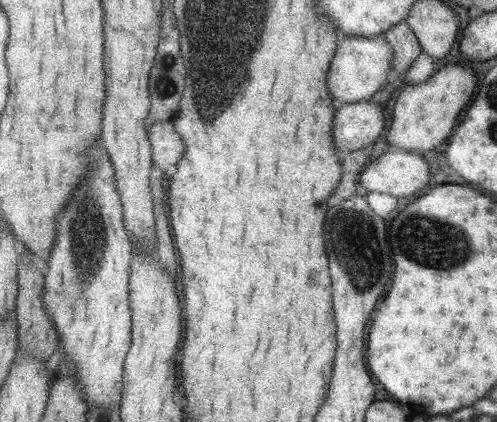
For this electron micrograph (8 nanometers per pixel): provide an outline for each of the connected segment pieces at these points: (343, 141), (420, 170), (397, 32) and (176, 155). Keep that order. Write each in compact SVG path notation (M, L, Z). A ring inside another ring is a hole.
M374 99L345 103L334 110L332 136L336 151L369 149L385 128L385 116Z
M384 150L360 173L358 183L368 192L409 196L429 182L429 166L416 152Z
M401 21L395 24L395 26L388 28L381 35L389 43L389 47L391 47L390 74L394 74L395 71L402 74L405 73L421 51L413 31L411 31L405 21Z
M170 121L155 122L147 128L148 140L151 144L151 162L153 170L165 170L173 166L183 156L184 143L175 132Z

